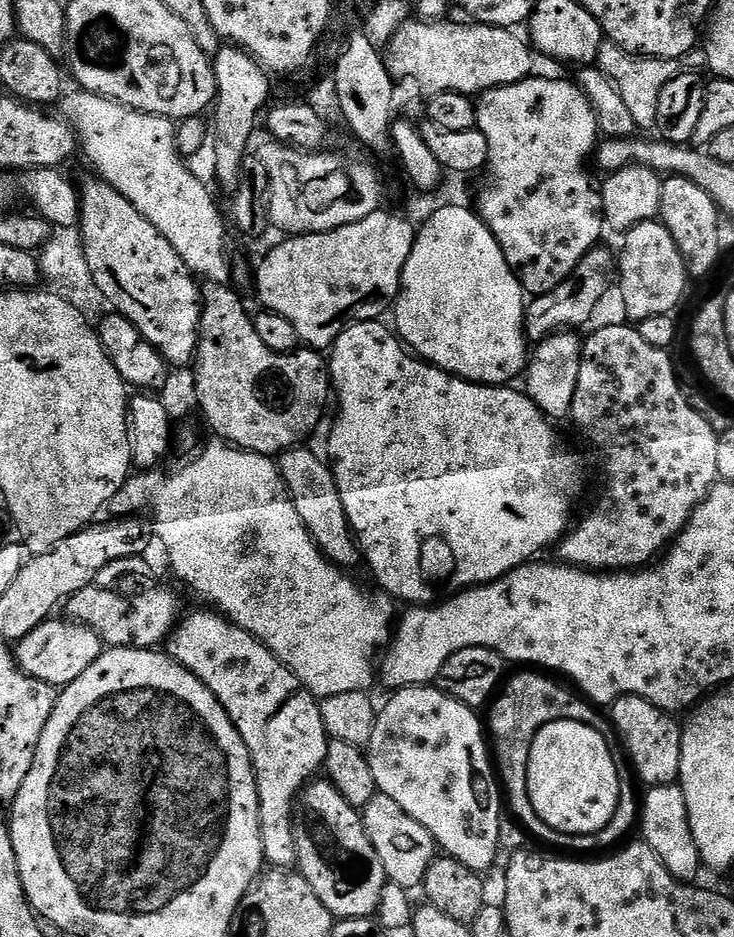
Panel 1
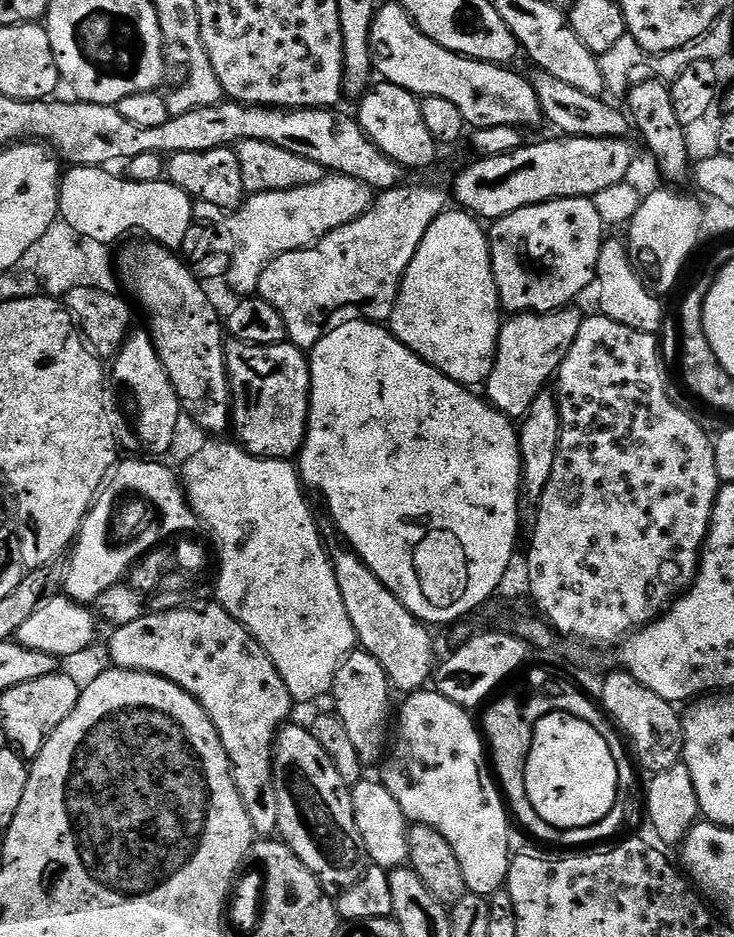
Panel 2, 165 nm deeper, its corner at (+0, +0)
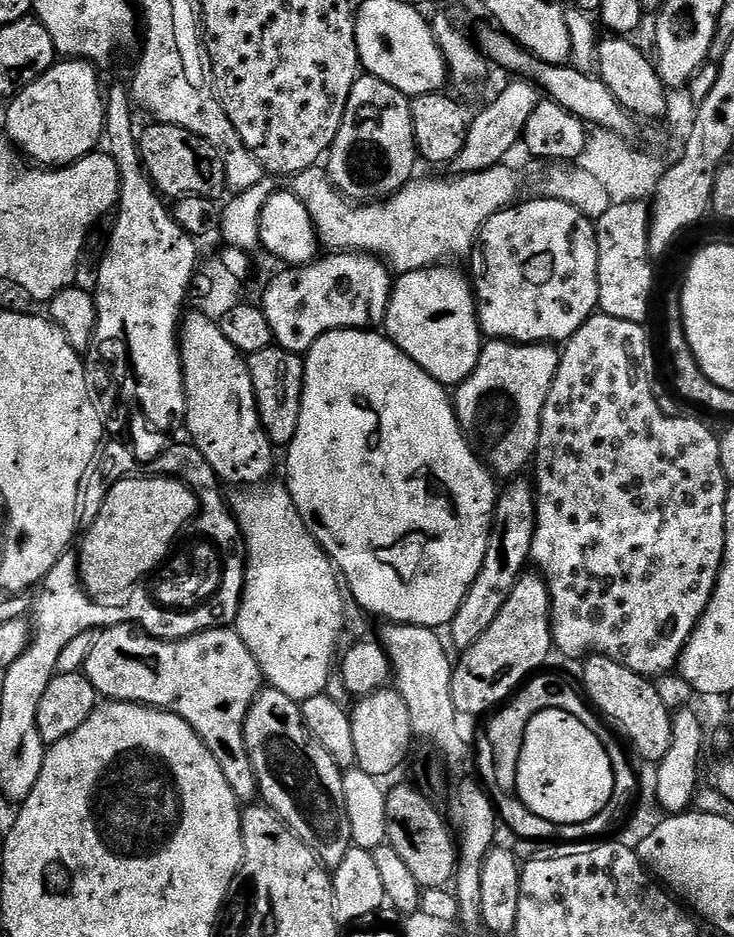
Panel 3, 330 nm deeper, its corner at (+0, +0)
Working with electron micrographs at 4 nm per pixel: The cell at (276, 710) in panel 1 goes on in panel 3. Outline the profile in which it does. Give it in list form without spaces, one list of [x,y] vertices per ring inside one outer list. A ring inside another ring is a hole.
[[[125,622],[99,634],[82,665],[97,693],[108,700],[149,704],[181,716],[218,758],[237,800],[251,805],[260,796],[260,787],[246,750],[244,723],[265,679],[235,627],[211,628],[185,640],[159,640]]]

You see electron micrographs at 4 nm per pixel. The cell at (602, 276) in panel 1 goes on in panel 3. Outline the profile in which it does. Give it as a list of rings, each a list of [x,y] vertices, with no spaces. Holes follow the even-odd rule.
[[[489,339],[487,343],[480,349],[480,357],[478,358],[478,366],[472,371],[471,376],[467,376],[454,392],[454,407],[456,417],[460,423],[460,429],[464,432],[464,437],[468,439],[468,443],[476,450],[476,455],[488,465],[489,469],[497,477],[516,478],[521,475],[520,472],[524,467],[533,463],[536,455],[536,447],[538,446],[538,434],[540,433],[540,423],[542,422],[542,410],[546,406],[546,398],[550,394],[550,386],[554,382],[554,374],[558,374],[558,366],[560,365],[560,352],[555,349],[552,344],[514,344],[511,340],[494,340]]]

